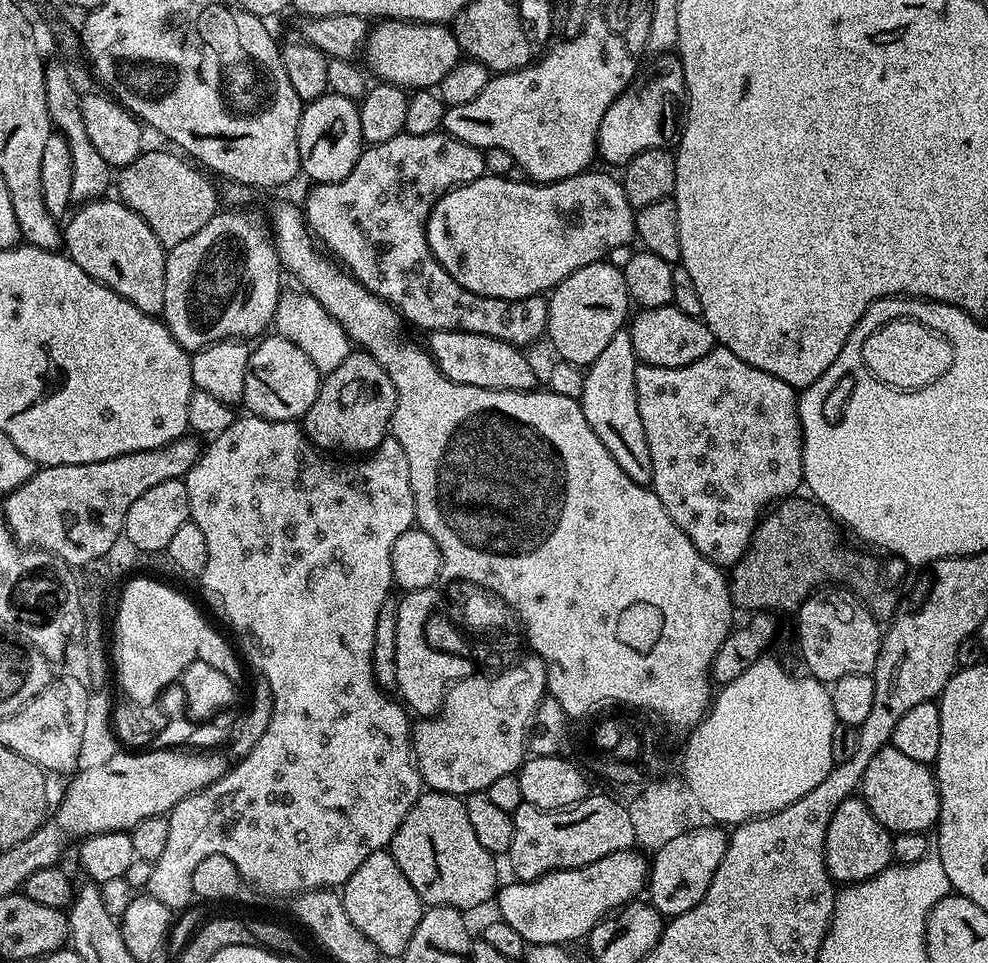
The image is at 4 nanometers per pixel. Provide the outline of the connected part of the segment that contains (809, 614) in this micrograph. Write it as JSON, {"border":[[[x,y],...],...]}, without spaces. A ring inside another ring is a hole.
{"border":[[[828,586],[808,596],[795,616],[800,656],[812,679],[830,686],[838,678],[846,678],[846,674],[870,674],[875,670],[882,628],[859,600]]]}

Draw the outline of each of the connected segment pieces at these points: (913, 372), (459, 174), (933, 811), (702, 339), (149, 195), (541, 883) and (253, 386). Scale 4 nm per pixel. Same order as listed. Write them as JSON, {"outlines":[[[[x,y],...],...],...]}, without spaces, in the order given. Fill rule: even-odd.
{"outlines":[[[[894,321],[893,325],[870,334],[860,348],[860,362],[863,371],[882,382],[888,388],[902,392],[915,393],[917,388],[933,384],[946,370],[952,361],[952,347],[937,332],[926,326],[910,321]]],[[[443,130],[435,132],[434,134],[410,134],[409,132],[404,132],[399,136],[390,138],[390,142],[382,142],[381,144],[373,144],[365,147],[364,151],[360,153],[354,170],[350,170],[350,174],[346,174],[344,180],[339,180],[333,184],[316,184],[315,187],[313,187],[313,192],[308,196],[308,201],[302,204],[302,211],[309,233],[311,233],[311,235],[315,237],[315,239],[319,241],[319,243],[323,245],[347,271],[351,272],[352,276],[359,284],[366,290],[373,292],[378,298],[382,298],[386,303],[391,304],[407,323],[409,320],[410,323],[417,324],[418,327],[424,328],[423,330],[427,330],[428,332],[462,330],[463,332],[473,332],[474,334],[486,334],[490,338],[498,338],[499,340],[505,340],[517,346],[525,346],[524,344],[534,343],[539,336],[543,337],[548,331],[547,299],[545,299],[543,295],[538,295],[531,296],[525,300],[511,301],[474,294],[470,290],[458,286],[458,282],[454,282],[454,278],[450,278],[450,274],[436,261],[428,245],[426,225],[428,223],[428,216],[432,213],[433,206],[452,188],[461,188],[464,184],[470,183],[471,180],[477,180],[479,176],[485,175],[485,172],[484,152],[479,148],[470,146],[466,142],[462,142],[458,138],[449,136],[448,133]]],[[[891,746],[874,754],[870,766],[866,766],[866,774],[860,779],[858,792],[870,814],[892,834],[927,833],[935,829],[940,818],[940,789],[936,786],[933,769],[922,762],[914,762],[914,758]]],[[[673,306],[645,308],[636,313],[631,317],[627,331],[630,334],[630,342],[634,346],[634,354],[641,364],[653,364],[656,368],[686,366],[710,354],[710,350],[717,347],[716,336],[708,329],[703,319],[682,313]]],[[[144,150],[118,172],[119,199],[130,206],[130,210],[150,226],[150,230],[154,230],[165,250],[178,246],[178,242],[186,242],[186,238],[194,238],[194,234],[198,234],[198,230],[202,230],[202,226],[206,226],[218,211],[213,177],[183,155],[172,152]]],[[[629,850],[626,852],[611,852],[606,858],[598,858],[598,862],[590,862],[581,868],[563,868],[557,872],[548,872],[545,876],[539,876],[536,880],[521,880],[519,882],[511,882],[499,889],[498,895],[495,897],[494,904],[500,907],[498,912],[499,919],[504,920],[510,926],[514,926],[514,930],[518,930],[518,934],[522,934],[525,945],[531,946],[535,944],[559,944],[563,946],[571,946],[575,940],[583,941],[594,930],[594,926],[599,924],[601,920],[605,919],[609,914],[615,913],[617,910],[624,907],[625,904],[633,903],[637,899],[639,892],[645,891],[648,878],[650,875],[650,864],[647,859],[643,860],[641,853],[636,850]]],[[[268,334],[260,342],[257,348],[251,349],[248,357],[243,407],[264,420],[299,421],[310,410],[320,389],[322,375],[310,358],[284,336]]]]}

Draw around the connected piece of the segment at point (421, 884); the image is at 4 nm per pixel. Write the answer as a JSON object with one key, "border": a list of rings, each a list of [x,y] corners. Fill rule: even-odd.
{"border":[[[425,791],[414,802],[410,814],[402,818],[402,826],[394,834],[390,845],[390,851],[394,862],[406,874],[406,882],[414,886],[418,898],[423,900],[425,905],[435,906],[445,904],[451,908],[469,910],[476,908],[479,904],[484,904],[493,899],[498,892],[496,884],[496,864],[493,853],[478,842],[478,837],[474,835],[474,830],[470,826],[470,818],[466,814],[464,800],[458,796],[451,796],[449,792]]]}

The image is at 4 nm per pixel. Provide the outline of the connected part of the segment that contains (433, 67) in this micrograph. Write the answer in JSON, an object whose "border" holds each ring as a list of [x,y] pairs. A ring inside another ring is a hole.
{"border":[[[381,19],[379,21],[380,24],[371,29],[368,33],[368,42],[364,46],[364,50],[362,53],[363,59],[368,59],[368,64],[373,68],[374,71],[377,72],[379,79],[386,84],[397,84],[399,88],[403,88],[405,90],[432,90],[435,89],[439,84],[444,81],[446,78],[446,74],[450,74],[450,70],[454,70],[454,66],[460,63],[462,59],[462,53],[460,51],[460,47],[458,46],[458,42],[456,41],[456,35],[452,33],[444,24],[418,24],[411,20],[386,20]]]}

